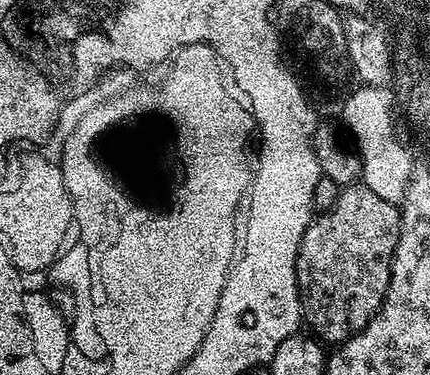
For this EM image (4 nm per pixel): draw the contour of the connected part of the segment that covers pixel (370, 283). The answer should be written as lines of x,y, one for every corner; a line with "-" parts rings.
363,184
339,189
336,204
329,214
319,214
298,245
296,280
298,295
302,301
305,325
310,325
323,343
341,344
367,326
376,316
386,298
386,285
390,283
390,263
394,261
394,249
398,243
398,229
402,215
395,203
381,199

